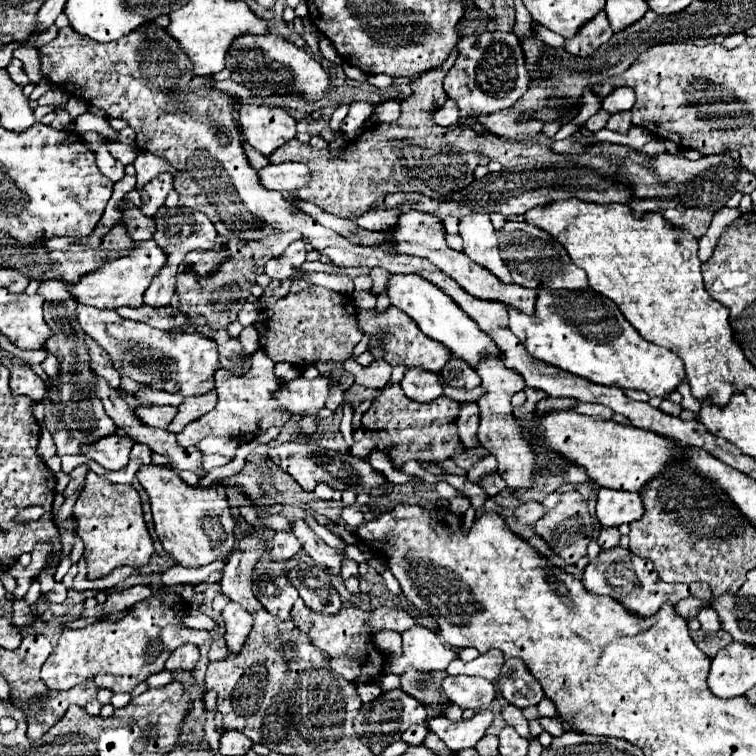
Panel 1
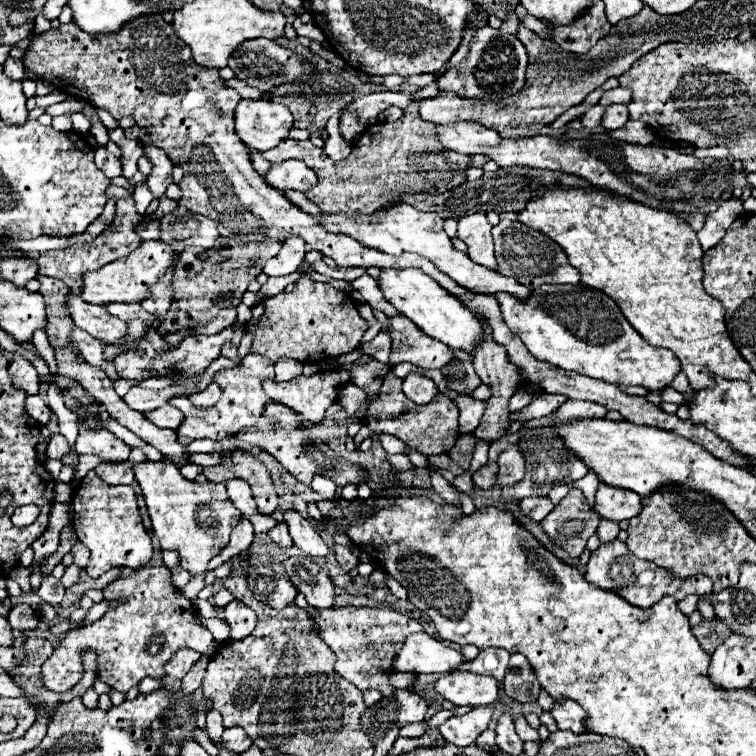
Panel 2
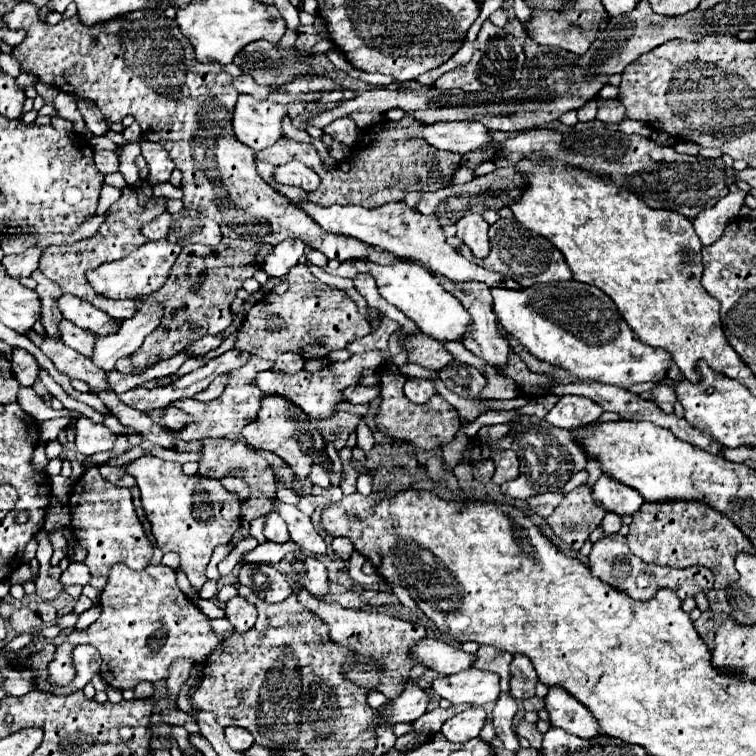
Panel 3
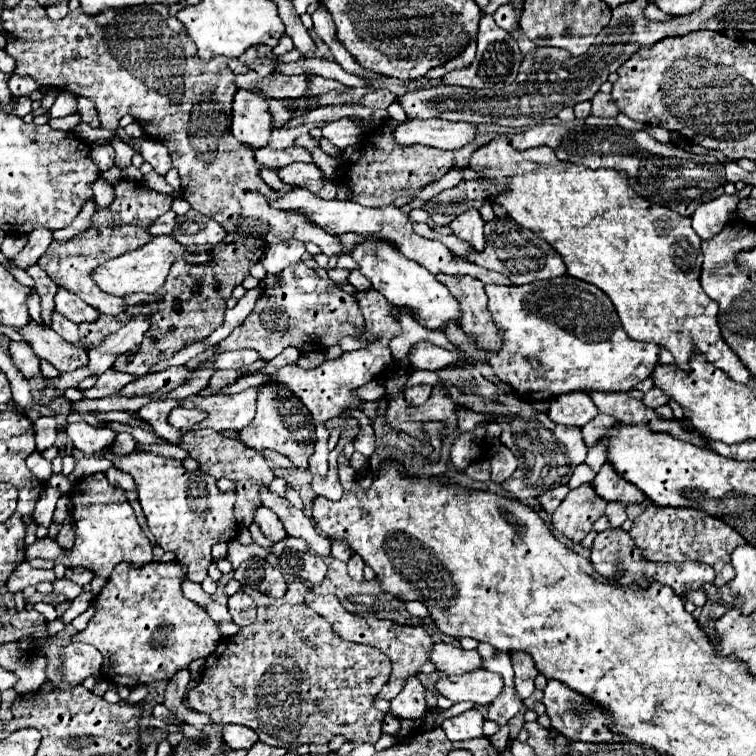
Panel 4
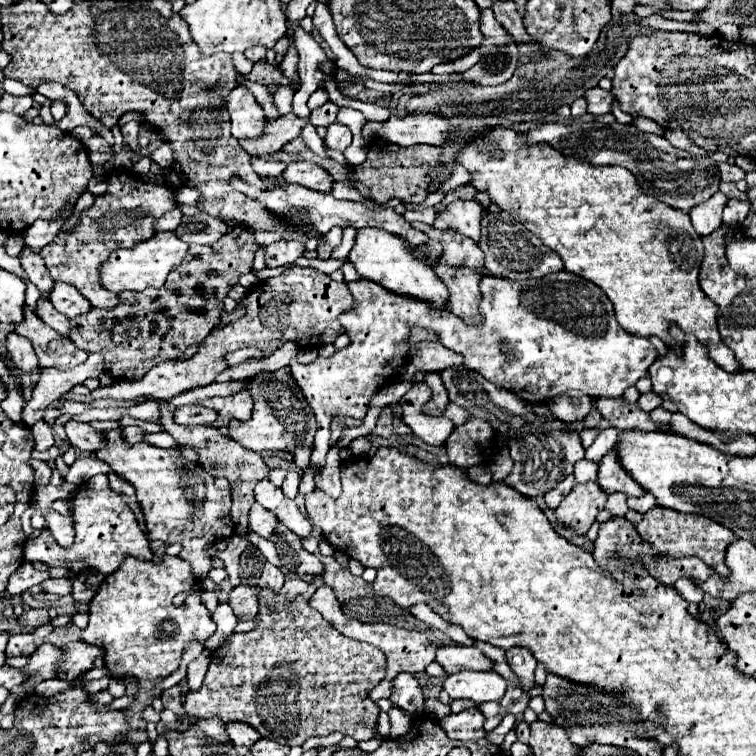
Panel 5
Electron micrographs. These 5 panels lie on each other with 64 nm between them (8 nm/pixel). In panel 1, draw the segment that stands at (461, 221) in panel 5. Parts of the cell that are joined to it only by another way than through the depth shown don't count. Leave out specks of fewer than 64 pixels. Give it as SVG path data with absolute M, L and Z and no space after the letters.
M470 214L460 220L460 236L464 240L462 252L498 276L504 284L514 282L504 260L500 258L500 242L496 236L496 230L488 218L488 214Z

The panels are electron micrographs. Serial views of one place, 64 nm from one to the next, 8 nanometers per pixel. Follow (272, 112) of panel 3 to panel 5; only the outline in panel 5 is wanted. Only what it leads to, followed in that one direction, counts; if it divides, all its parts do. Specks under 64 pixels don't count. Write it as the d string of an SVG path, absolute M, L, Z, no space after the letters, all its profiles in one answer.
M240 86L234 88L226 100L226 108L230 112L234 138L254 140L264 134L268 120L252 92L248 92L246 88L240 88Z

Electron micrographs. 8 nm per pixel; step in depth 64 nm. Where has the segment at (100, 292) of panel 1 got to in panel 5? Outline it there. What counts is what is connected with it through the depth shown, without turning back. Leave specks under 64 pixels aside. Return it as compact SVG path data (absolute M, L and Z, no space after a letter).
M174 232L154 234L150 240L140 242L134 248L112 252L110 258L100 268L100 284L116 294L124 290L142 292L146 288L162 288L172 268L178 266L186 256L186 250L188 250L188 244L182 242Z

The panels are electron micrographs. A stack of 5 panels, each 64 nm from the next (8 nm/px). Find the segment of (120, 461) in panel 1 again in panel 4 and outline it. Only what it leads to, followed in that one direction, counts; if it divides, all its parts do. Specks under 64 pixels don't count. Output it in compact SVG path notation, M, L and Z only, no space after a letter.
M86 420L68 424L68 436L74 442L74 448L84 454L96 454L104 448L110 448L116 432L106 426L92 426Z

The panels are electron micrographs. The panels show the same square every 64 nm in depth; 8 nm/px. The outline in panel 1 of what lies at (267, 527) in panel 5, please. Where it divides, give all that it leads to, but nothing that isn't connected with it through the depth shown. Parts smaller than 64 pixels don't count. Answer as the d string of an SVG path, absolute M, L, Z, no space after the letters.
M276 532L268 558L276 560L276 562L286 562L292 556L296 556L300 550L302 550L302 544L300 544L300 540L296 540L296 536L292 532Z

